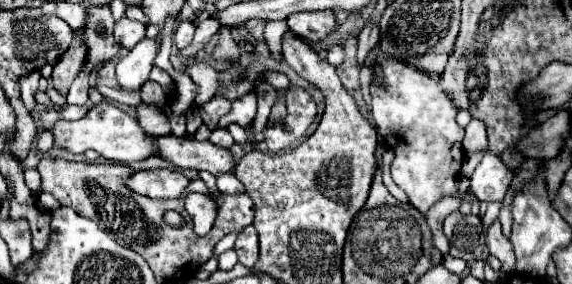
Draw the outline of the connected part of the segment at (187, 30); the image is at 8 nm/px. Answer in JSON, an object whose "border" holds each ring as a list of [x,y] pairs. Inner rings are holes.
{"border":[[[181,21],[175,35],[173,35],[177,49],[185,49],[193,41],[193,33],[195,33],[195,25],[191,21]]]}

